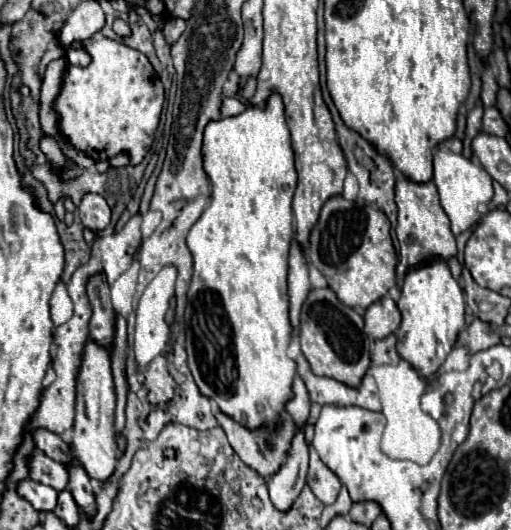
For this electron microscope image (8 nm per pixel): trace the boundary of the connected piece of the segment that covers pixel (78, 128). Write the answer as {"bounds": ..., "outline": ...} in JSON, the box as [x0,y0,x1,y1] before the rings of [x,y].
{"bounds":[54,32,164,166],"outline":[[[100,32],[84,40],[82,46],[92,56],[92,62],[86,68],[68,66],[64,74],[64,84],[54,104],[60,116],[60,132],[94,162],[104,162],[126,152],[130,164],[136,166],[150,150],[160,122],[164,104],[162,82],[142,52],[110,40]]]}

